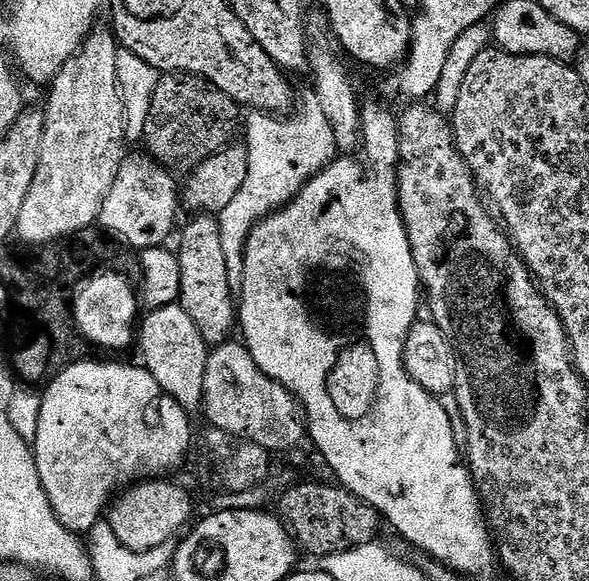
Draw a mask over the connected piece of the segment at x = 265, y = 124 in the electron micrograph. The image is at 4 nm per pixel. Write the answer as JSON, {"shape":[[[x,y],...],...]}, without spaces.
{"shape":[[[308,104],[303,108],[308,111],[308,114],[304,113],[304,118],[300,118],[300,122],[295,122],[292,116],[273,116],[267,112],[252,112],[247,115],[246,125],[248,124],[249,130],[246,149],[249,161],[246,184],[242,186],[238,196],[234,196],[234,200],[230,200],[230,204],[226,204],[226,208],[218,211],[222,247],[224,256],[226,256],[226,268],[229,270],[229,286],[233,292],[244,289],[244,249],[248,238],[252,235],[252,229],[276,211],[283,210],[312,178],[315,178],[325,166],[331,166],[337,157],[334,128],[324,130],[324,126],[332,126],[332,122],[330,120],[324,122],[325,115],[320,118],[324,113],[323,106]]]}

